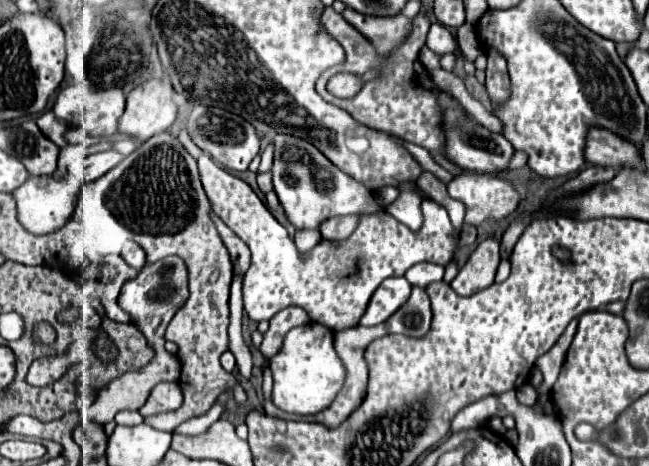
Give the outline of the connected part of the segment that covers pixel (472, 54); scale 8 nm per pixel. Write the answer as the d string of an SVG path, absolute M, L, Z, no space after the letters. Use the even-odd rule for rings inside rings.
M464 22L460 28L458 28L458 46L462 50L462 54L468 58L468 60L476 60L480 54L482 54L482 48L480 44L476 42L476 34L474 34L474 28L470 22Z

